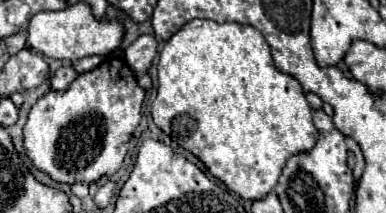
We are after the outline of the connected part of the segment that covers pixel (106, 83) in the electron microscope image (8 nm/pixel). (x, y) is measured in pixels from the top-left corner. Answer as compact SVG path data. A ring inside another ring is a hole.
M108 58L98 68L80 74L68 86L68 90L62 92L50 90L48 94L36 100L36 104L30 110L28 122L24 126L24 146L34 166L50 174L56 182L66 182L66 184L74 184L74 182L92 184L98 182L102 176L116 174L128 154L128 144L132 140L132 134L140 124L144 96L146 92L144 88L138 86L134 72L120 58Z

